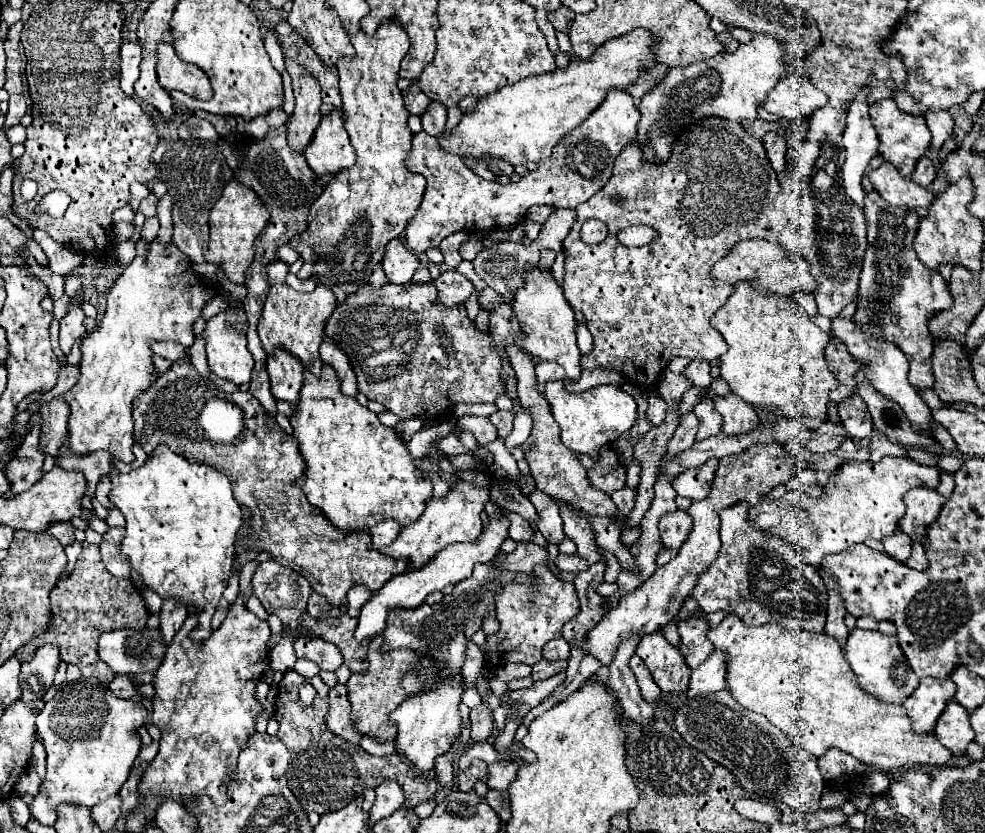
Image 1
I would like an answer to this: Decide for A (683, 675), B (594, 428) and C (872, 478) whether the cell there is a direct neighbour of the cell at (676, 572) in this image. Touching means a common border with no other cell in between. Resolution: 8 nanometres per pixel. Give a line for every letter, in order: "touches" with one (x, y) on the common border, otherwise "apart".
A: touches (653, 632)
B: apart
C: touches (759, 501)

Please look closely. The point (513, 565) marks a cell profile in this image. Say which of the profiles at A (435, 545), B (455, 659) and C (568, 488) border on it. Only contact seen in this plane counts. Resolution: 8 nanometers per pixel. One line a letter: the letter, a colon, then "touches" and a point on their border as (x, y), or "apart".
A: apart
B: touches (509, 570)
C: apart

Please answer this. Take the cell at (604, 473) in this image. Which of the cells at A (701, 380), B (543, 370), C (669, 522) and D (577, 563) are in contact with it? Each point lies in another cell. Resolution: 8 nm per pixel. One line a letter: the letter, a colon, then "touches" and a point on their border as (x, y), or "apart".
A: apart
B: apart
C: apart
D: apart

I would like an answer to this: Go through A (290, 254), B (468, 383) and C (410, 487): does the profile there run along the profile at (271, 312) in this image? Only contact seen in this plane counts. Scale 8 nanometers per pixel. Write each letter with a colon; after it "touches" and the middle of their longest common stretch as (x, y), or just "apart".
A: touches (283, 261)
B: touches (326, 319)
C: touches (314, 373)

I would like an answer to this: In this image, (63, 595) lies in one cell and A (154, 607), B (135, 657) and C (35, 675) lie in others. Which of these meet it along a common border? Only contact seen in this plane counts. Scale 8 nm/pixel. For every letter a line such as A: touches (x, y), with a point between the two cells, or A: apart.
A: touches (144, 602)
B: touches (108, 631)
C: touches (43, 644)

